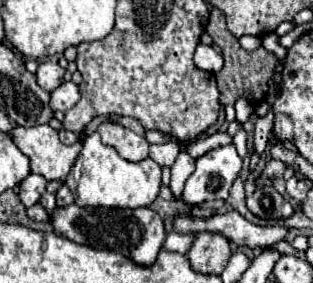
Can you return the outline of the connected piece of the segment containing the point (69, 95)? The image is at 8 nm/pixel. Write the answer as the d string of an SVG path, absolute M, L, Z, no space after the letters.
M67 81L63 83L61 87L57 87L53 93L51 93L51 109L57 111L69 111L77 101L81 99L81 91L79 91L79 85L75 85L73 81Z

